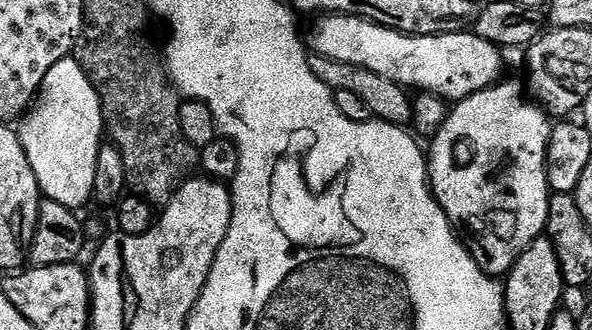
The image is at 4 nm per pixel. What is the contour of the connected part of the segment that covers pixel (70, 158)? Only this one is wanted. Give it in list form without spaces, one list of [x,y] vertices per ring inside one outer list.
[[[75,58],[59,60],[50,66],[38,99],[19,124],[20,145],[26,150],[41,193],[49,200],[62,202],[62,206],[80,210],[87,200],[93,199],[94,165],[98,162],[98,150],[106,129],[100,96]]]

